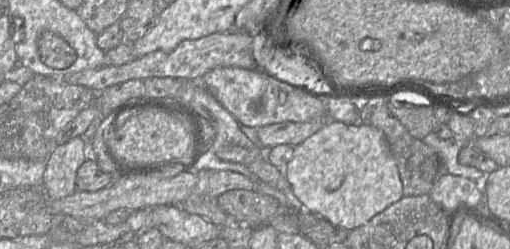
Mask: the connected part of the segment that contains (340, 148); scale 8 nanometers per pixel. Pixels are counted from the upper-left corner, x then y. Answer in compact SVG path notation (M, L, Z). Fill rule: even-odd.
M329 121L318 132L297 145L285 169L280 171L305 210L347 233L365 225L374 216L403 198L396 161L384 134L365 124L347 125Z

